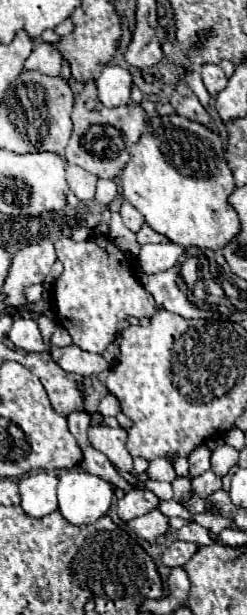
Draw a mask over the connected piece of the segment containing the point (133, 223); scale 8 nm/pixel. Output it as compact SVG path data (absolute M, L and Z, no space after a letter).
M123 202L119 214L121 214L121 218L123 218L123 224L125 224L131 232L139 232L139 228L141 228L141 224L143 224L143 216L141 216L129 202Z

